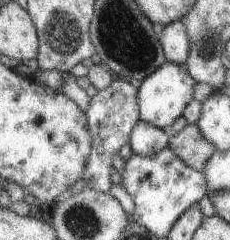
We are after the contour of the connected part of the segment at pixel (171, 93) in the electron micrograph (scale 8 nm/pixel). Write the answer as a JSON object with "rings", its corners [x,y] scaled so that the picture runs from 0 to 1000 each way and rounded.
{"rings":[[[735,258],[700,271],[617,342],[617,354],[591,367],[600,500],[630,504],[639,521],[665,521],[683,538],[726,542],[761,496],[791,483],[796,454],[839,408],[839,354],[848,354],[848,338],[830,329],[830,313],[800,279]]]}

